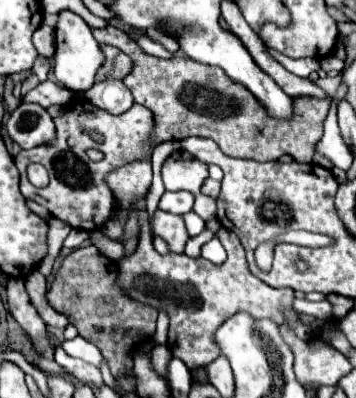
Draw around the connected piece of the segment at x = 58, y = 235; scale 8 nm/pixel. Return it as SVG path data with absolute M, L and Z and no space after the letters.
M54 216L48 220L48 254L46 254L46 258L40 262L40 268L38 268L44 276L50 276L52 264L54 264L56 256L60 254L62 242L66 240L66 236L68 236L70 230L72 230L72 228L70 228L66 222L62 222L62 220L54 218Z

